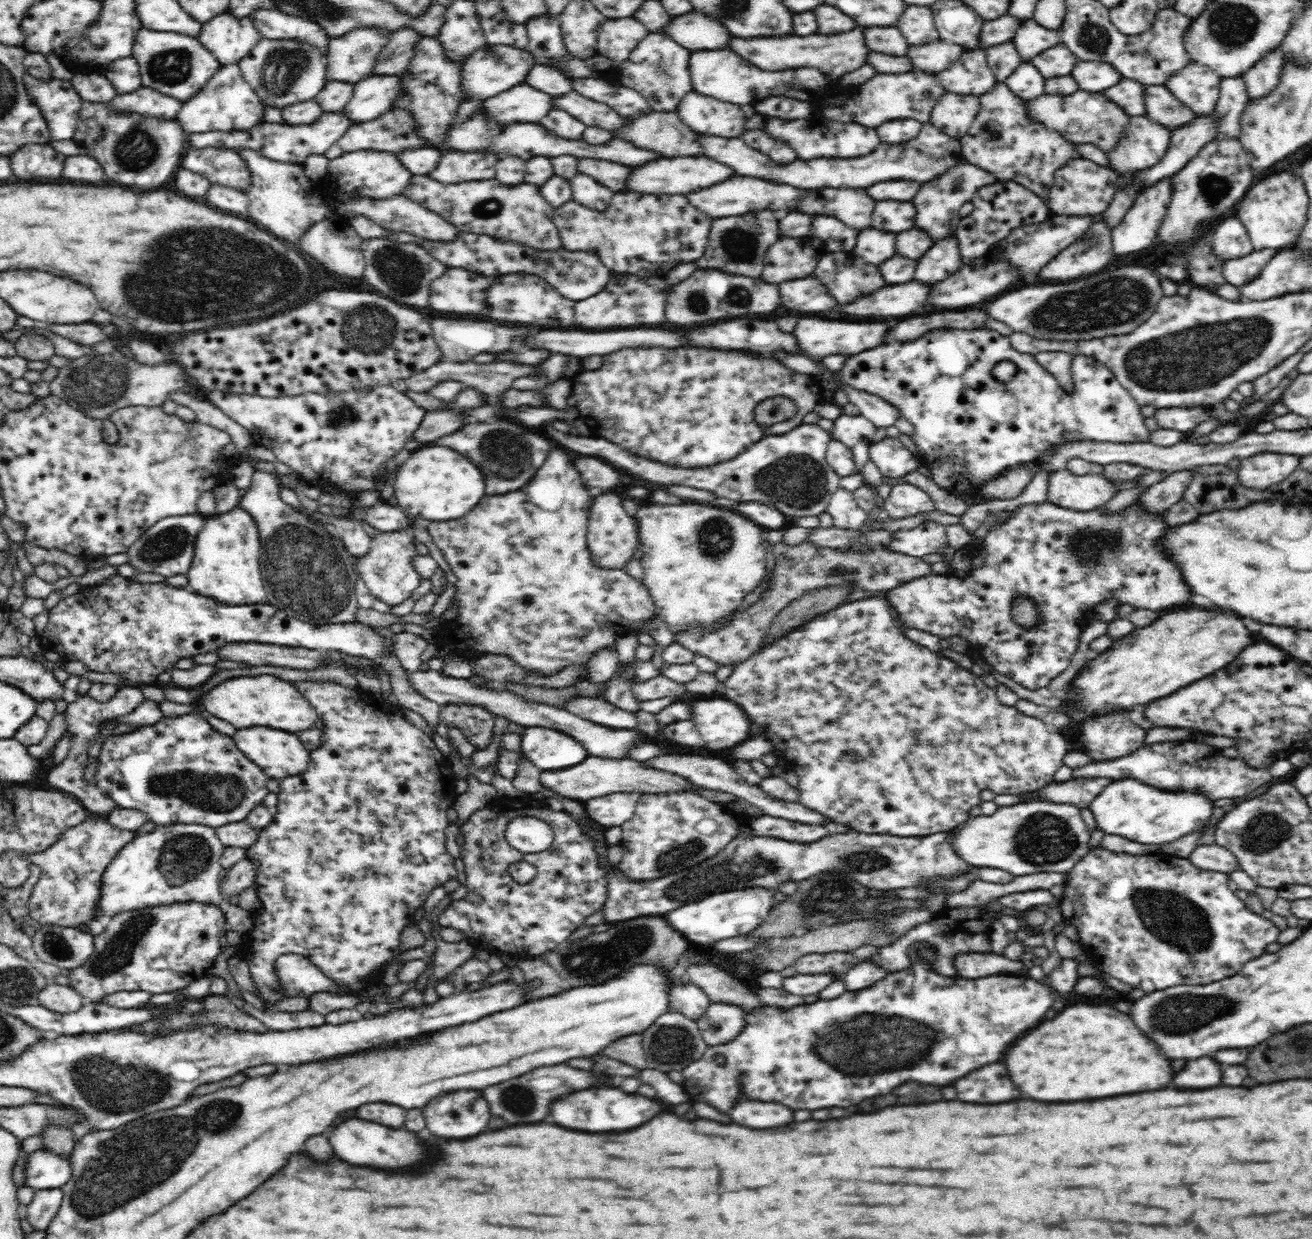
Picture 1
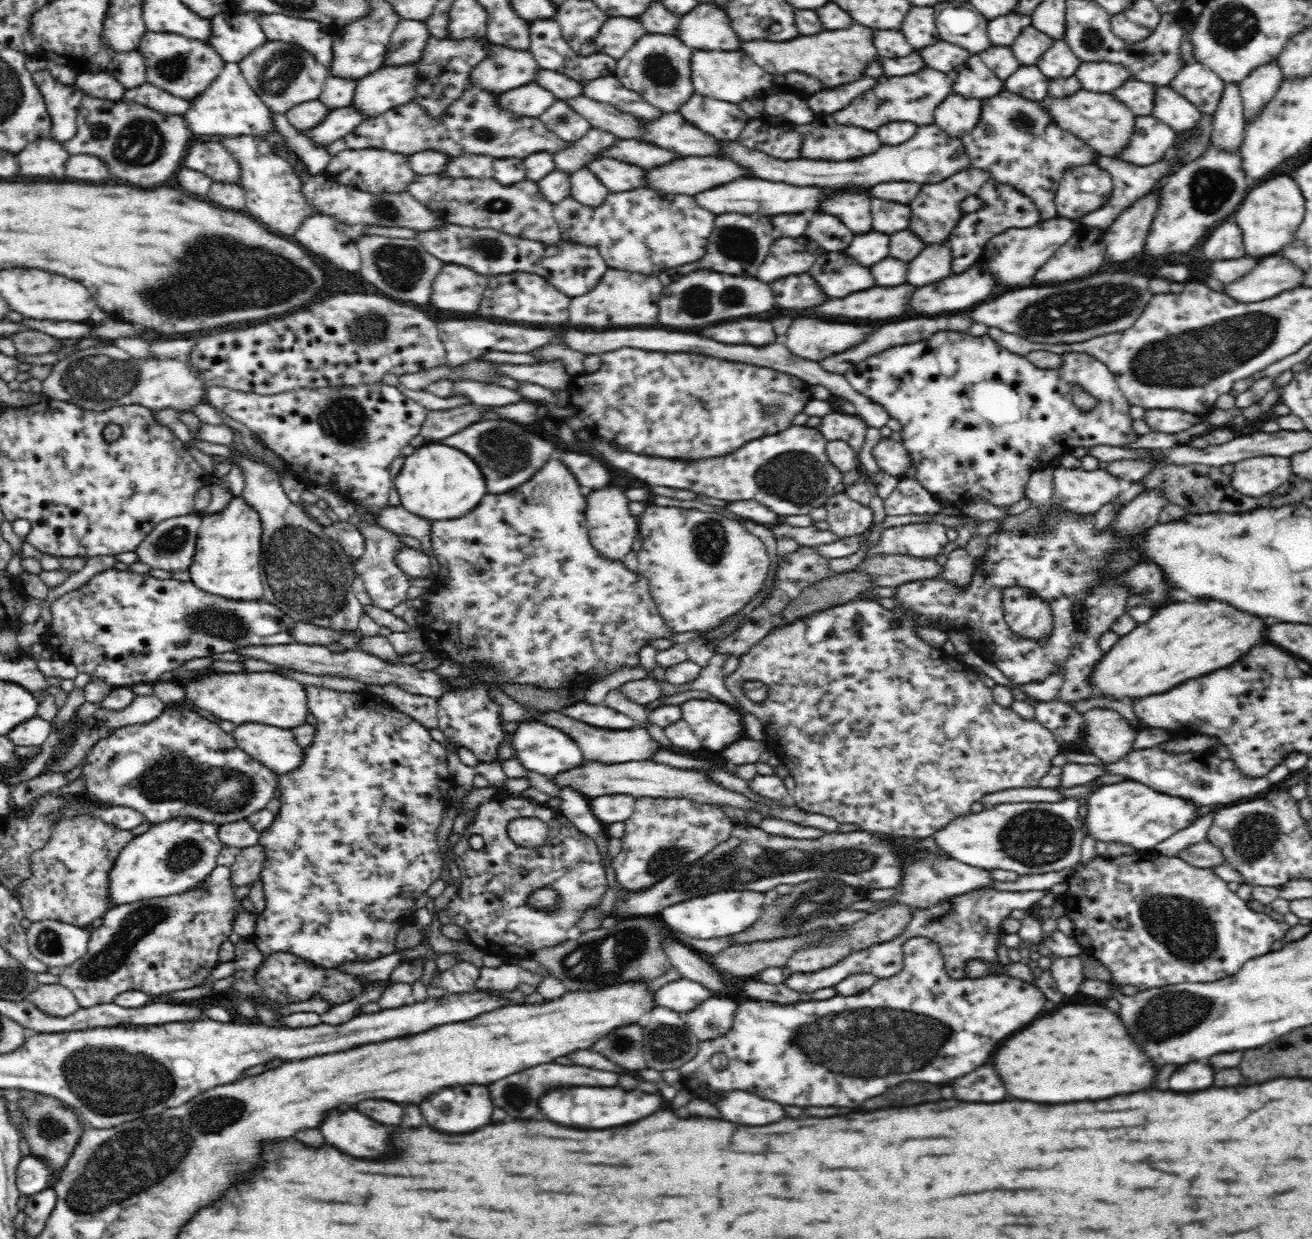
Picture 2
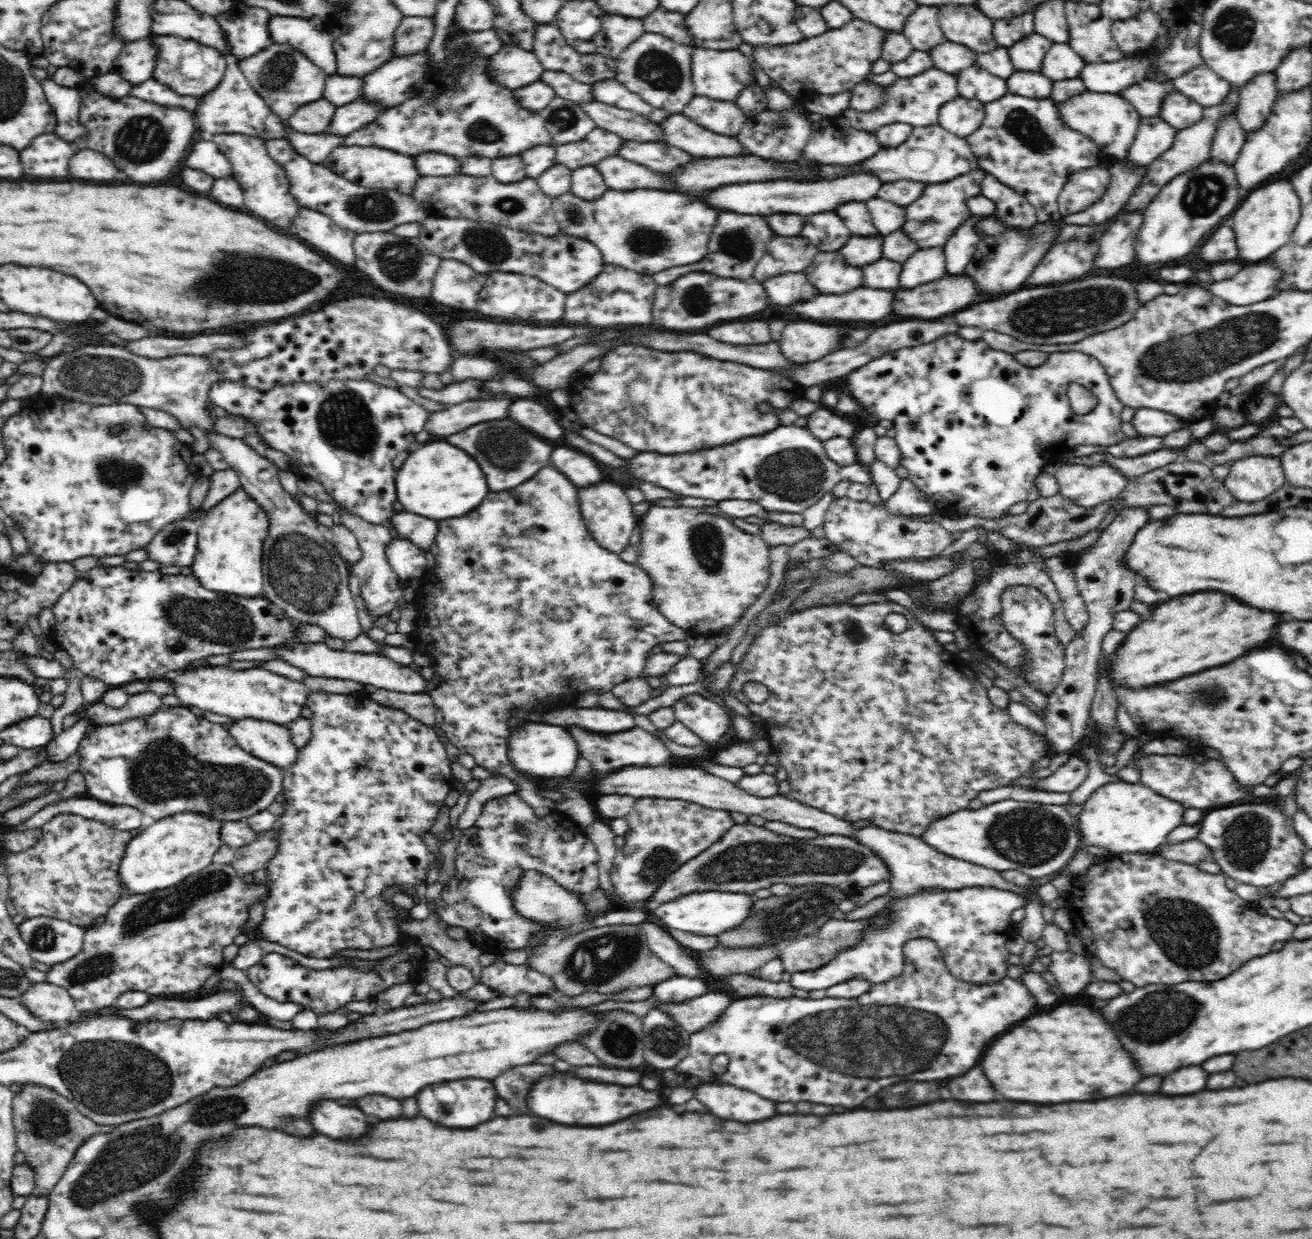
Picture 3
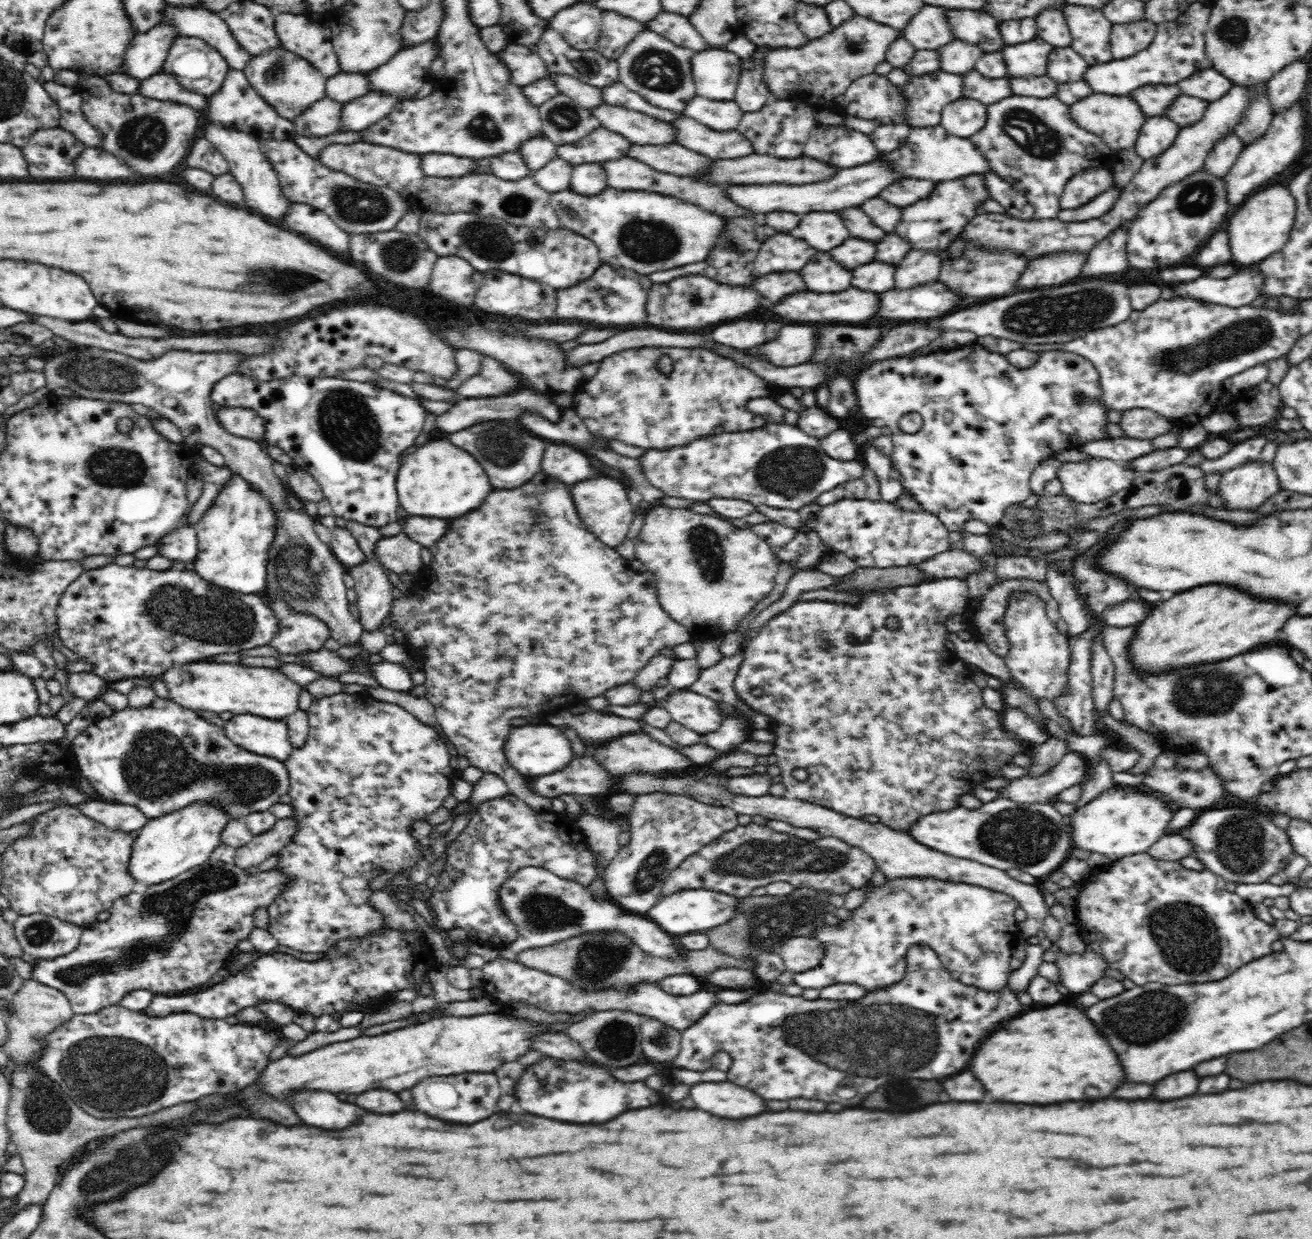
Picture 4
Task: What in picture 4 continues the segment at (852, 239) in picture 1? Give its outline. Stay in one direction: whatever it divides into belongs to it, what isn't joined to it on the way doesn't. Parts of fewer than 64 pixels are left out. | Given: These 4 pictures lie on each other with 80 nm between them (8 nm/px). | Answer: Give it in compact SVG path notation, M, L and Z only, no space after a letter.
M810 212L802 216L800 226L792 232L796 238L804 238L812 248L830 252L850 238L842 218L834 212Z

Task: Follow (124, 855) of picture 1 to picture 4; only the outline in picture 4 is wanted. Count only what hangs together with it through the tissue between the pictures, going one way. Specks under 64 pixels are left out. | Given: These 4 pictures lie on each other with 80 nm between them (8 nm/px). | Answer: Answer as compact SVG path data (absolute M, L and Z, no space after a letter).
M195 802L176 812L149 819L132 842L126 873L134 879L137 889L176 878L195 866L203 865L221 843L221 832L230 815L212 803Z

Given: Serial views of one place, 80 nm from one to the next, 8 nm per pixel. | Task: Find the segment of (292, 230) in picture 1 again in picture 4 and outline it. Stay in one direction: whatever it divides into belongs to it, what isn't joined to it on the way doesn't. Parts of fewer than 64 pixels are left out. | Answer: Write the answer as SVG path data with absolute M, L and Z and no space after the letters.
M220 124L208 125L205 137L225 156L228 160L229 170L234 178L240 182L244 190L244 202L258 214L264 214L272 220L282 220L282 216L288 212L292 202L282 192L282 185L278 173L272 163L260 150L259 139L254 135L240 132L238 129L230 129Z

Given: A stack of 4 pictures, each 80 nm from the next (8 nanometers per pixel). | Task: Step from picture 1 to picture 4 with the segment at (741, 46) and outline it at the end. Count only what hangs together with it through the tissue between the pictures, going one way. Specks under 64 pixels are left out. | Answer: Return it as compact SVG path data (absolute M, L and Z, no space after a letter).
M855 15L839 27L833 27L830 34L806 42L802 48L774 47L766 52L763 81L777 99L801 101L820 109L840 98L854 80L874 73L876 64L885 60L890 42L902 36L902 32Z

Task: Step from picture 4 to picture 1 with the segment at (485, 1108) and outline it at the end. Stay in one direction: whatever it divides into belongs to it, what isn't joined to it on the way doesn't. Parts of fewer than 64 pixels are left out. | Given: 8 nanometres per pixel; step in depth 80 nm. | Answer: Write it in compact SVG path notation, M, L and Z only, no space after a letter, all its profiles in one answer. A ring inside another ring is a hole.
M457 1090L446 1100L433 1100L430 1106L424 1108L426 1128L438 1136L448 1140L462 1140L478 1136L486 1130L490 1108L479 1090ZM436 1102L436 1104L432 1104ZM432 1106L434 1116L432 1116ZM454 1110L456 1116L448 1116L448 1112Z

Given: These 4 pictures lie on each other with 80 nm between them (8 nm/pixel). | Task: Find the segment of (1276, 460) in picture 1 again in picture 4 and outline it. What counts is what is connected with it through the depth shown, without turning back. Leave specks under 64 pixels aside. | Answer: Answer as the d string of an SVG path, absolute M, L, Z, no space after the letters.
M1269 454L1223 473L1218 490L1231 510L1253 510L1277 494L1280 482Z

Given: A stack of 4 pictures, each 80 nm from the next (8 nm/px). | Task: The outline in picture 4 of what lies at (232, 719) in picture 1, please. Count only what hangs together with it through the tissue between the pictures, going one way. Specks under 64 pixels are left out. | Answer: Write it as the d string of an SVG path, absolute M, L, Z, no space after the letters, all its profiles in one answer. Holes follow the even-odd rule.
M212 660L196 661L195 663L172 667L161 674L162 680L168 687L171 700L183 708L210 713L229 712L233 715L252 714L264 718L284 720L299 710L299 698L304 691L304 686L288 678L282 671L268 667L251 667L240 665L240 663L218 663ZM184 674L190 674L191 678L186 680Z

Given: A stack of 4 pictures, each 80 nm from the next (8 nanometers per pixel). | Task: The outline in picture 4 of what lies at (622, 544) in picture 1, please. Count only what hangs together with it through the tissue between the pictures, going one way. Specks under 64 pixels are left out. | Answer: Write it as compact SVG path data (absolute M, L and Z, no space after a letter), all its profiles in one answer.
M606 476L582 481L572 488L572 499L582 522L598 540L613 550L625 542L636 508L629 502L628 494L620 482Z

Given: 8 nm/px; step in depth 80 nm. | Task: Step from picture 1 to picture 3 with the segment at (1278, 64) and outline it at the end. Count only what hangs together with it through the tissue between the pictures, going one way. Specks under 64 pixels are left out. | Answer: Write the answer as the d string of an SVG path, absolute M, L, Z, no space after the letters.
M1275 71L1260 72L1246 85L1237 87L1237 117L1244 132L1252 132L1264 124L1279 94Z

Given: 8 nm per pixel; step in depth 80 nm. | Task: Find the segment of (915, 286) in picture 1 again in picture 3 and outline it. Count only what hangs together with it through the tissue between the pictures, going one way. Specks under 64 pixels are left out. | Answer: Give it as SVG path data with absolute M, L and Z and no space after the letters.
M856 288L842 296L818 296L804 304L790 306L792 314L810 320L862 320L874 322L892 314L894 292L892 290L874 290L874 288Z

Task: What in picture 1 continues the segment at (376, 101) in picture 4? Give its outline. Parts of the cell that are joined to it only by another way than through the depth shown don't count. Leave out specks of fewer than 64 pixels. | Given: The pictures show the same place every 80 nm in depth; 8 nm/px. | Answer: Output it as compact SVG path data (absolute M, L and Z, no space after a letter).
M322 113L312 124L292 125L286 122L260 122L248 130L232 130L230 132L212 131L194 133L190 136L190 144L194 148L214 147L239 152L250 149L276 162L302 165L308 155L324 155L325 152L346 134L350 128L350 119L344 113Z

